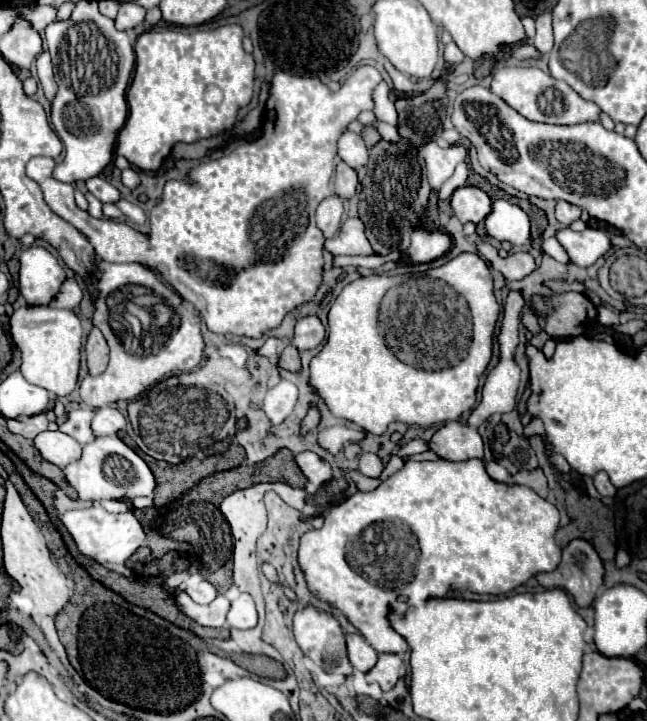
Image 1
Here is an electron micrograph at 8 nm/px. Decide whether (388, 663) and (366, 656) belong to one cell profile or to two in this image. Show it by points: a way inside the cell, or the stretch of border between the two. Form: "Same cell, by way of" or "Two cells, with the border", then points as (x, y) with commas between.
Two cells, with the border (365, 674), (369, 672), (369, 670), (372, 670), (375, 667), (375, 664), (377, 664), (378, 653)

